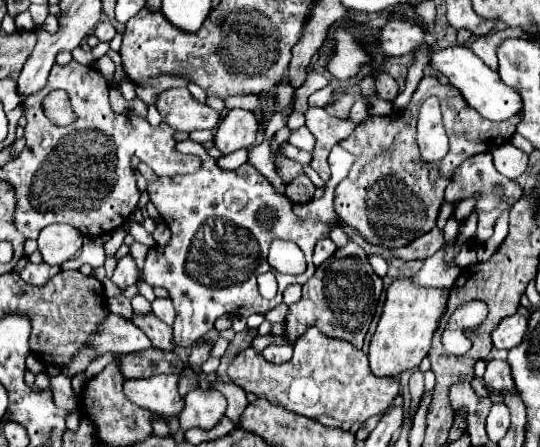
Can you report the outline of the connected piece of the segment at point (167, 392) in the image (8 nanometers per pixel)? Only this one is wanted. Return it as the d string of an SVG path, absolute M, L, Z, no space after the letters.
M155 375L151 379L125 379L123 393L135 405L167 417L183 409L183 397L177 391L177 375Z

